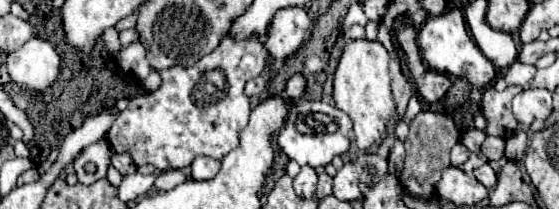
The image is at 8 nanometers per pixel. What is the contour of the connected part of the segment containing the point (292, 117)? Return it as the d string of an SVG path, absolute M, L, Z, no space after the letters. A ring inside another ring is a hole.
M301 99L301 101L297 101L297 103L291 107L285 125L283 125L281 131L277 133L277 143L279 143L279 147L283 149L283 153L285 153L289 159L297 161L301 167L303 167L303 165L311 165L311 167L315 169L315 167L325 167L325 165L329 165L335 155L343 155L343 153L349 151L349 133L351 133L351 129L353 129L351 119L349 119L347 113L343 113L341 109L337 109L337 107L333 107L333 105L325 103L325 101ZM307 113L325 113L325 115L333 117L333 121L337 123L337 131L335 131L335 133L325 133L325 135L303 135L303 133L299 133L297 127L295 127L297 117L299 117L299 115L307 115Z

